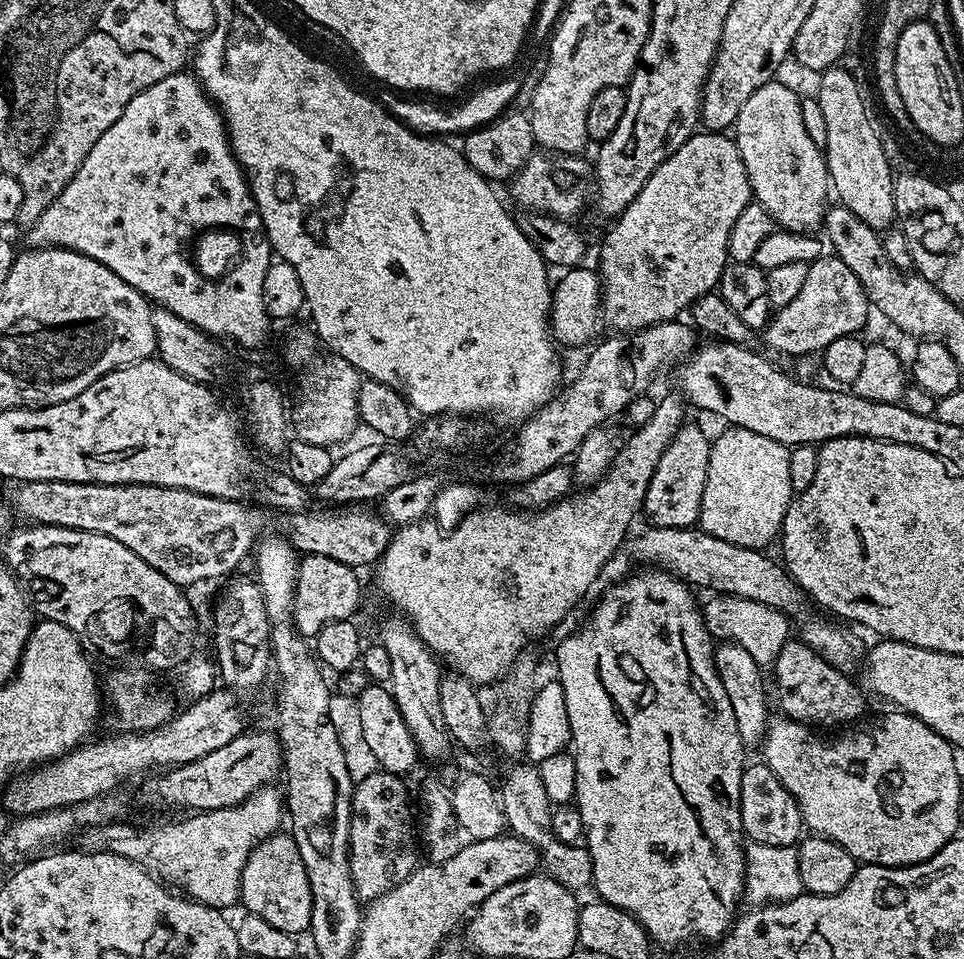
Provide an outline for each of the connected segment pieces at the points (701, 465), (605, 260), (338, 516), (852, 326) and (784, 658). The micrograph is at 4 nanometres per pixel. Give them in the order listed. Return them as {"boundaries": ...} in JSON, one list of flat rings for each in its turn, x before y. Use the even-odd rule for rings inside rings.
{"boundaries":[[[691,422,678,429,654,466,650,486,646,486,642,512,648,515,649,525,657,528,691,528,699,521,711,449,710,436,695,428]],[[697,130,693,132,691,138,686,142,682,142,682,146,672,148,668,155,664,157,663,162,652,171,646,186,642,186,642,190,638,190,638,198,634,198,634,202,630,202,630,206,626,206,626,210,615,217,613,224,616,225,604,236,604,245,600,248,598,275,602,281,600,302,602,316,606,324,608,320,612,330,620,334,627,334,633,330,649,328,652,324,662,324,666,320,676,320,683,308,684,311,691,309,692,303,699,296,704,296,707,292,713,291,720,283,720,275,725,264,729,263,728,239,730,238,730,226,734,226,738,214,742,214,742,210,746,210,746,206,753,203,753,200,752,187,748,181,746,168,742,166,742,156,738,154,738,146,731,135,724,132]],[[348,506,343,510,322,510,326,512,289,512,281,515,279,531,283,533,297,553,304,556,334,558,348,568,361,570,375,565,392,539,393,529,383,515,367,512,364,506]],[[823,254,809,263,808,268,809,274,806,275,802,290,789,305,779,309,762,329,765,342,774,351,785,352,788,356,804,356,800,358,808,358,811,352,823,353,824,348,834,342,834,338,857,335,861,331,859,328,868,320,868,312,870,313,868,296,862,282,854,278,854,270,850,270,850,266,846,266,846,262,842,262,835,254]],[[789,638,781,643,774,657,775,664,776,692,780,695,780,708,784,711,781,713,787,719,809,726,819,726,824,730,848,726,861,719,859,716,864,712,865,696,861,685,857,681,856,685,851,675,830,666,830,662,810,650,810,646,806,646,799,638]]]}

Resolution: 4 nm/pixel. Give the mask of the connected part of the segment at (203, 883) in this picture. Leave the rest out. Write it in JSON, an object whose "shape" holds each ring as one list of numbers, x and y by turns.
{"shape":[[272,786,259,788,250,798,235,804,233,808,197,811,185,815,188,817,177,824,162,824,149,832,121,822,81,828,78,848,81,852,113,852,122,858,130,858,161,881,185,888,188,891,185,893,197,904,228,910,232,903,235,905,239,901,242,870,252,851,267,836,275,836,281,831,280,819,285,819,286,804,281,793,279,796,274,789]]}

